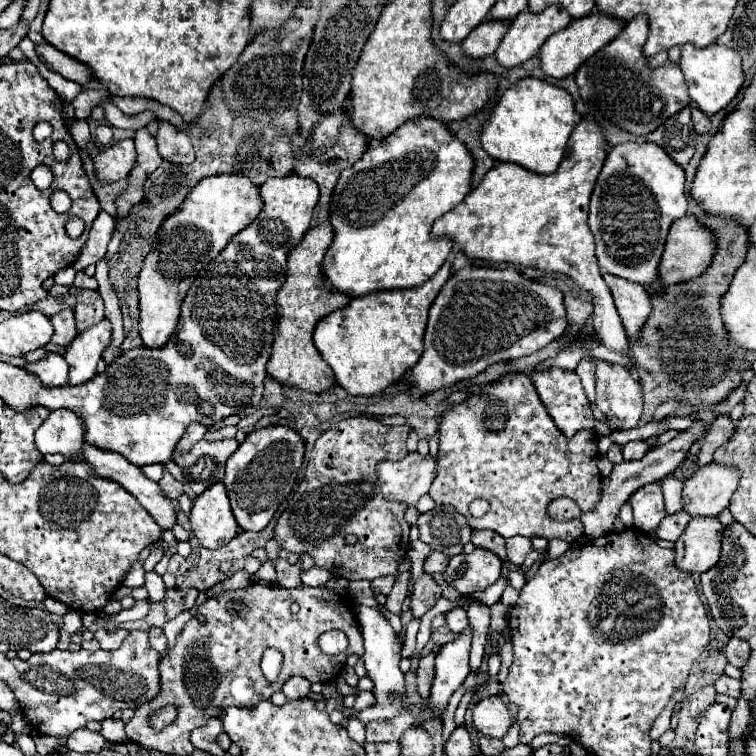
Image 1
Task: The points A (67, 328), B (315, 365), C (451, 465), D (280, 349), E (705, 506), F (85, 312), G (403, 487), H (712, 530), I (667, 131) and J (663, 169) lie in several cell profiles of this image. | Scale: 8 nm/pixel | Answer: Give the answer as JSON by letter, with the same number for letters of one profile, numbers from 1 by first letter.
{"A":1,"B":2,"C":3,"D":2,"E":4,"F":5,"G":6,"H":7,"I":8,"J":9}

